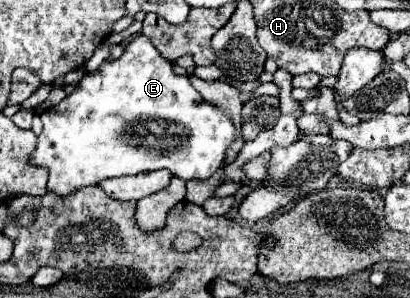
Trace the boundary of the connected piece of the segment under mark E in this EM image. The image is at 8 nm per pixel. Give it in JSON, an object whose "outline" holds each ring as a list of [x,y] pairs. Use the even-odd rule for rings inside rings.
{"outline":[[[137,34],[123,56],[105,62],[97,74],[85,74],[73,94],[63,98],[57,108],[41,114],[43,132],[37,138],[37,148],[29,162],[49,170],[47,188],[59,196],[69,196],[79,188],[99,184],[107,178],[131,176],[149,170],[171,170],[177,178],[207,180],[211,178],[225,158],[227,146],[235,140],[235,126],[225,112],[207,100],[191,86],[187,76],[177,76],[167,60],[157,56],[147,36]]]}

